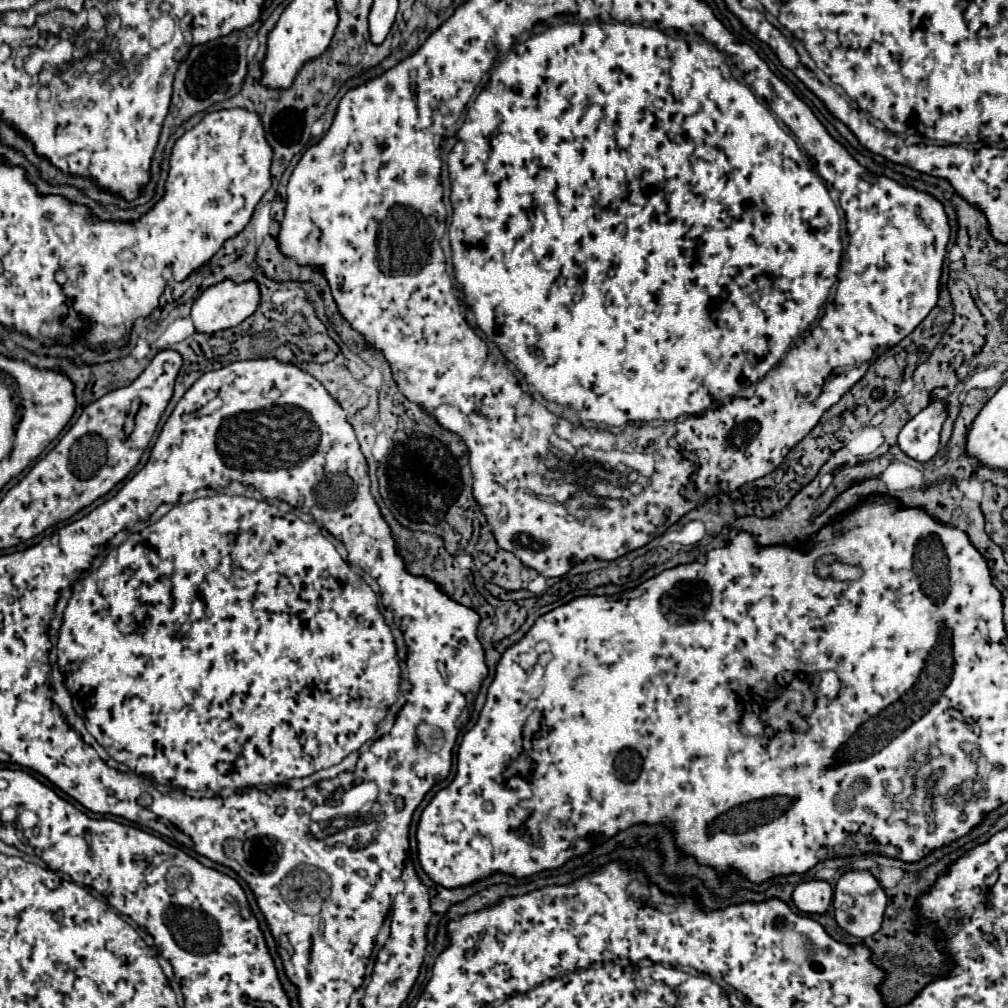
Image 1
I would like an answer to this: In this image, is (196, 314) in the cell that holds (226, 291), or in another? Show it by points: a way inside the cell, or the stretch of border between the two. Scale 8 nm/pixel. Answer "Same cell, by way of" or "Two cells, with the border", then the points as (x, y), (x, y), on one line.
Same cell, by way of (213, 300)

